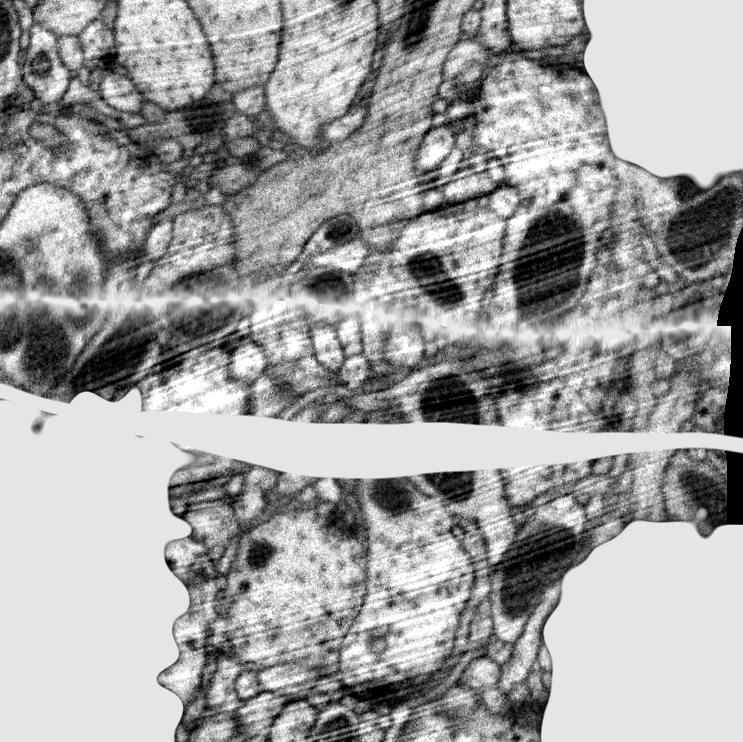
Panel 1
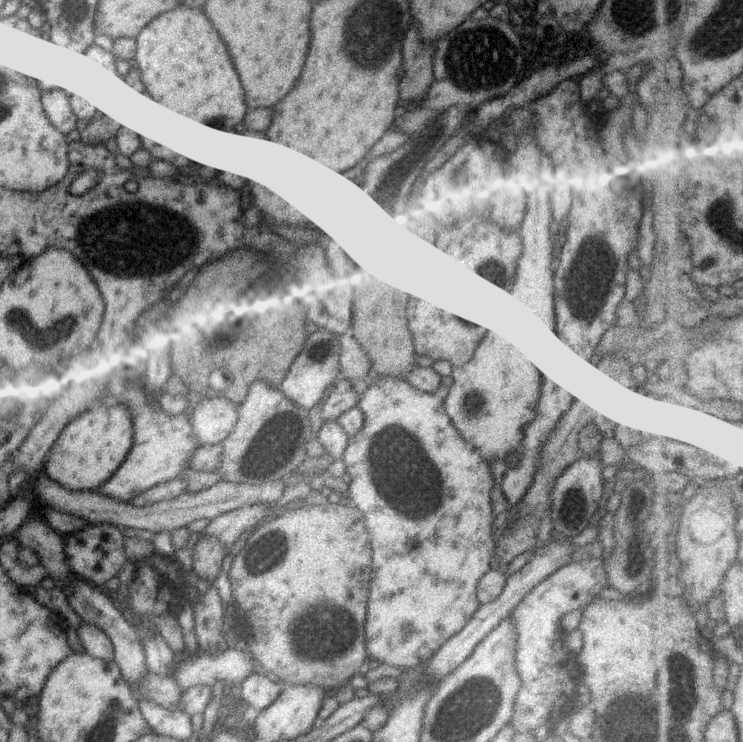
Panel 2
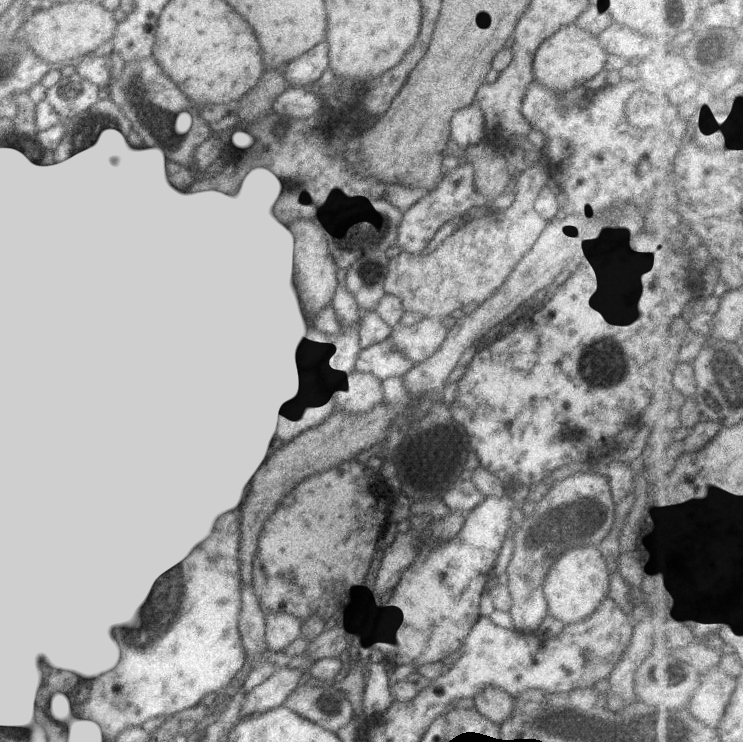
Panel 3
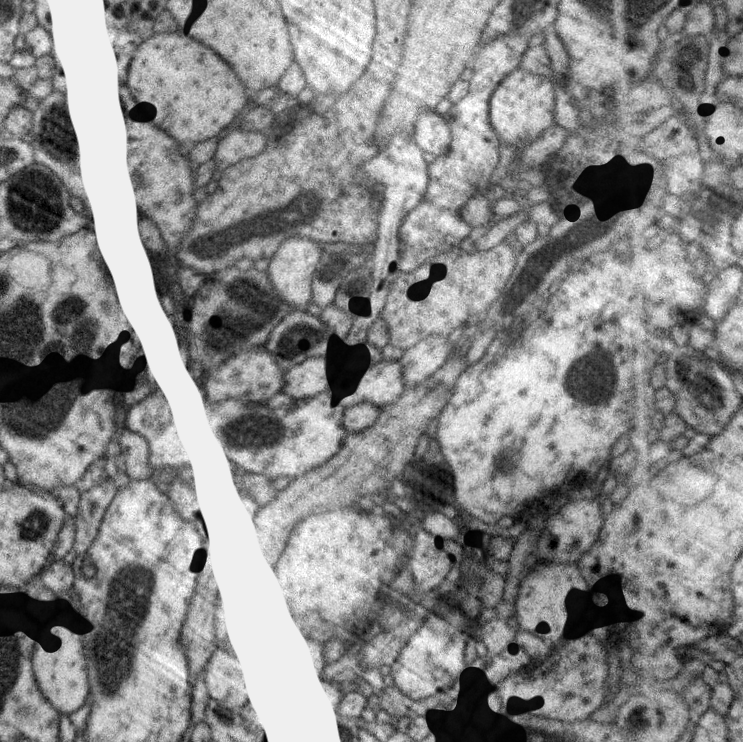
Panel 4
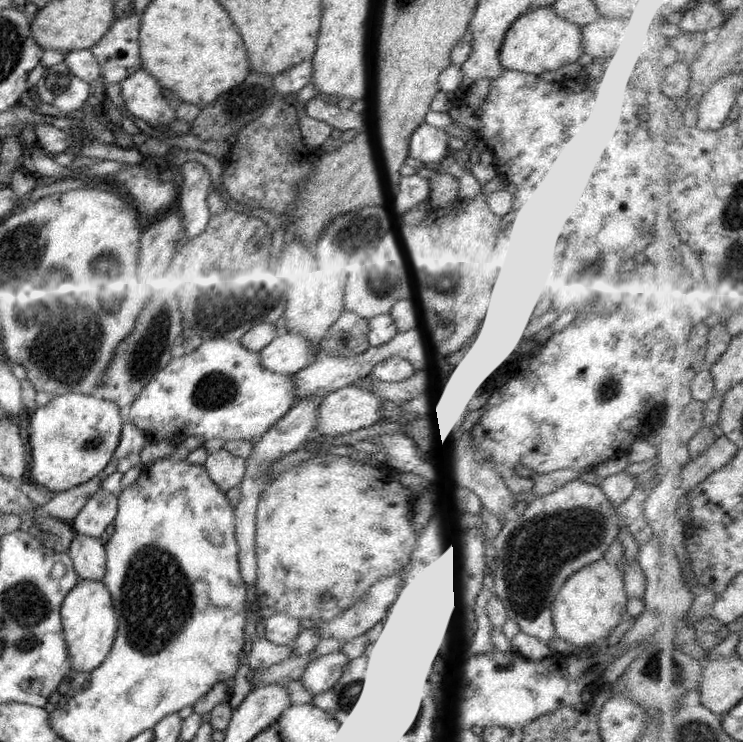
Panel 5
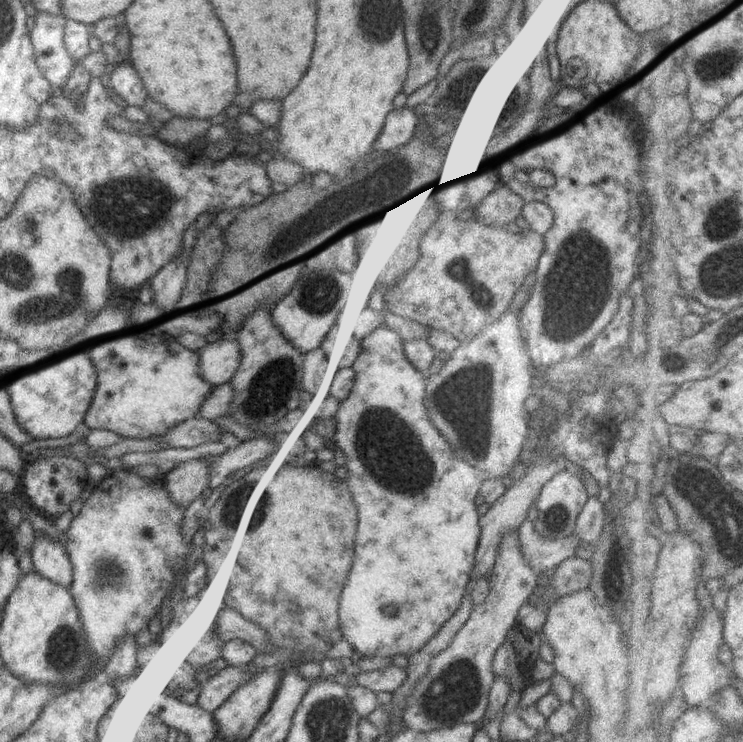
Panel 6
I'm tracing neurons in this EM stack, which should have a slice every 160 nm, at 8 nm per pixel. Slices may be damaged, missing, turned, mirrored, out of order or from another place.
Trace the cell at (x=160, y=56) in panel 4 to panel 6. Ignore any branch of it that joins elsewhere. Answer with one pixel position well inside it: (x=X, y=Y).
(x=181, y=54)

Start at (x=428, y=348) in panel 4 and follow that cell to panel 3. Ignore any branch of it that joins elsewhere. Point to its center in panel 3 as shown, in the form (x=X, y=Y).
(x=419, y=342)

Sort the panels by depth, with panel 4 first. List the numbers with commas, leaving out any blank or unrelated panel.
4, 3, 5, 1, 6, 2

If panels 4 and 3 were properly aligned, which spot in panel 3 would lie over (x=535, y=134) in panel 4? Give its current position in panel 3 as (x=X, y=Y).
(x=573, y=102)

